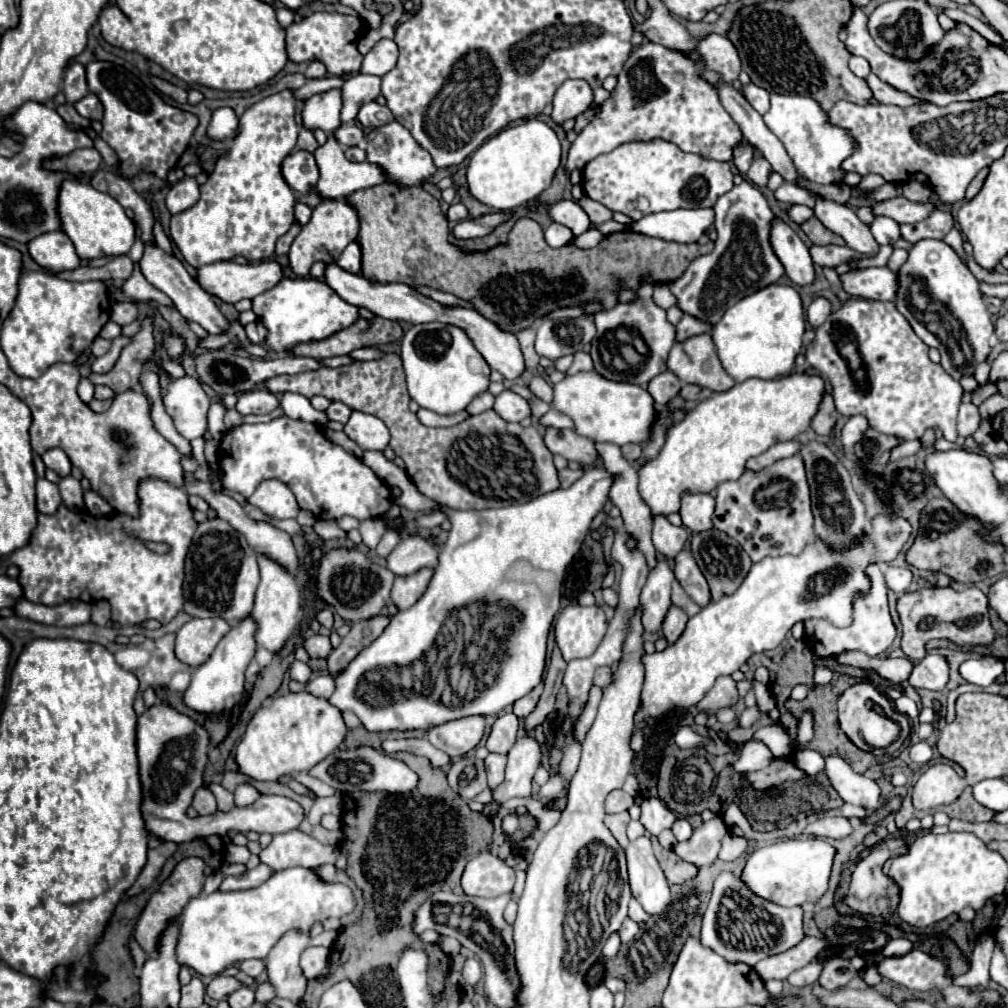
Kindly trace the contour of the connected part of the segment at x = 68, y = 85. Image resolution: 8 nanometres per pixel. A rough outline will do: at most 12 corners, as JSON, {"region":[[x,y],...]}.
{"region":[[74,61],[64,75],[68,103],[88,93],[84,65]]}

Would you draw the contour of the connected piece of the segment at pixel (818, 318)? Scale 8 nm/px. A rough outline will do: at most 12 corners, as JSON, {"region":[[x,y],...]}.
{"region":[[824,297],[810,303],[806,315],[816,329],[830,315],[830,303]]}

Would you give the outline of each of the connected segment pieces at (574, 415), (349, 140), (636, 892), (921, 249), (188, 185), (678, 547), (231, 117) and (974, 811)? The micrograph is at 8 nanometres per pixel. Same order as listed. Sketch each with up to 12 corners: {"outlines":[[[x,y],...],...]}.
{"outlines":[[[580,371],[552,409],[598,443],[644,445],[656,423],[640,385]],[[342,123],[332,135],[342,147],[362,145],[364,131]],[[648,837],[626,847],[632,895],[648,915],[670,901]],[[938,239],[914,243],[894,301],[952,379],[990,355],[976,277]],[[196,179],[170,187],[166,207],[172,215],[190,209],[200,197]],[[656,517],[652,541],[660,557],[674,559],[688,533]],[[230,107],[212,113],[206,135],[228,141],[238,135],[238,115]],[[968,787],[948,809],[962,821],[990,821],[996,811],[972,797]]]}

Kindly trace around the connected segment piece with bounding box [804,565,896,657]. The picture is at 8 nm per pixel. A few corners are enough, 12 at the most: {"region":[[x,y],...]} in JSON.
{"region":[[878,565],[868,597],[856,601],[852,627],[804,621],[814,655],[862,651],[876,657],[896,637]]}

